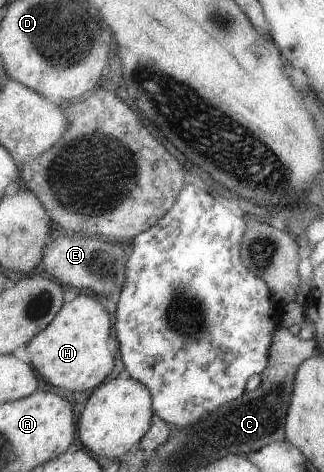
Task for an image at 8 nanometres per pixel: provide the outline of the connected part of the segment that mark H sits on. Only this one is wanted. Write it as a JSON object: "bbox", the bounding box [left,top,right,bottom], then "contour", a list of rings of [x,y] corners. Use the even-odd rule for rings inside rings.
{"bbox":[27,291,117,392],"contour":[[[83,291],[72,302],[67,302],[55,321],[37,334],[27,346],[31,353],[31,364],[49,384],[75,392],[99,388],[103,380],[113,372],[117,364],[117,348],[113,342],[113,320],[98,295]]]}

